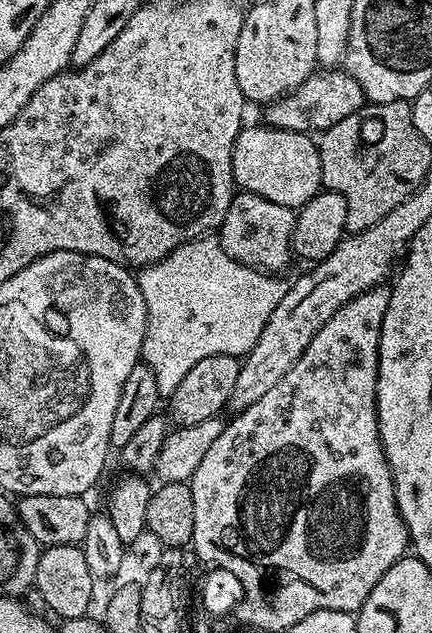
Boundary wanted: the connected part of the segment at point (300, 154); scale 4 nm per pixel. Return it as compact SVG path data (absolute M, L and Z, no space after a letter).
M267 123L247 124L240 130L232 151L232 171L241 192L260 195L295 211L324 189L317 140L311 134L274 129Z

